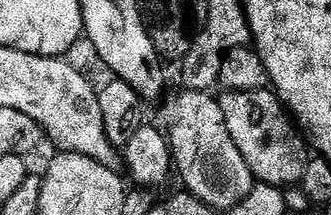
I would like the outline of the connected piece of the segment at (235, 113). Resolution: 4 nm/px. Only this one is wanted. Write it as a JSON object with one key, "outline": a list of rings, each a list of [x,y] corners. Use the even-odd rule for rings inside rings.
{"outline":[[[251,87],[248,93],[227,91],[224,97],[218,98],[225,115],[225,127],[229,127],[229,135],[233,143],[237,143],[237,151],[241,151],[245,163],[249,163],[256,182],[276,187],[288,187],[294,181],[295,184],[302,182],[307,165],[313,160],[308,142],[300,126],[279,100],[278,93],[270,88],[259,88],[263,87]]]}

